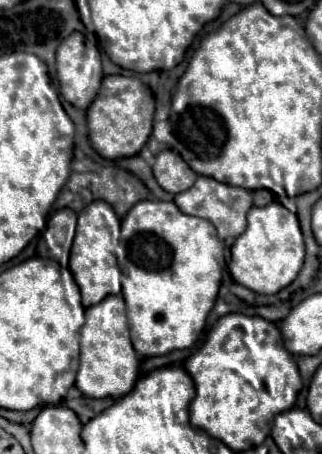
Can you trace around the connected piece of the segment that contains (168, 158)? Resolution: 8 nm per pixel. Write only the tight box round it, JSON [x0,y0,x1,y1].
[153,150,197,194]

